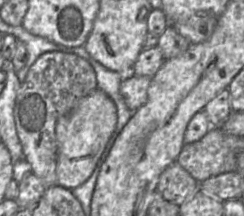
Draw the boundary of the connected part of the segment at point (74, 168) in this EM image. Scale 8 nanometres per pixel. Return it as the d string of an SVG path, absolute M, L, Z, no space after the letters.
M99 88L81 98L68 114L58 118L55 127L57 141L57 185L72 190L83 184L91 176L116 128L116 124L116 105Z

